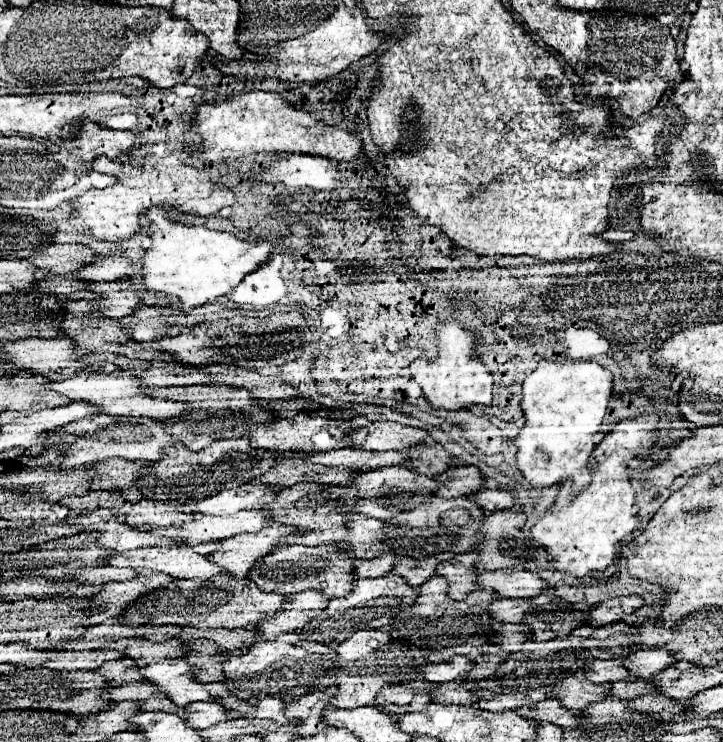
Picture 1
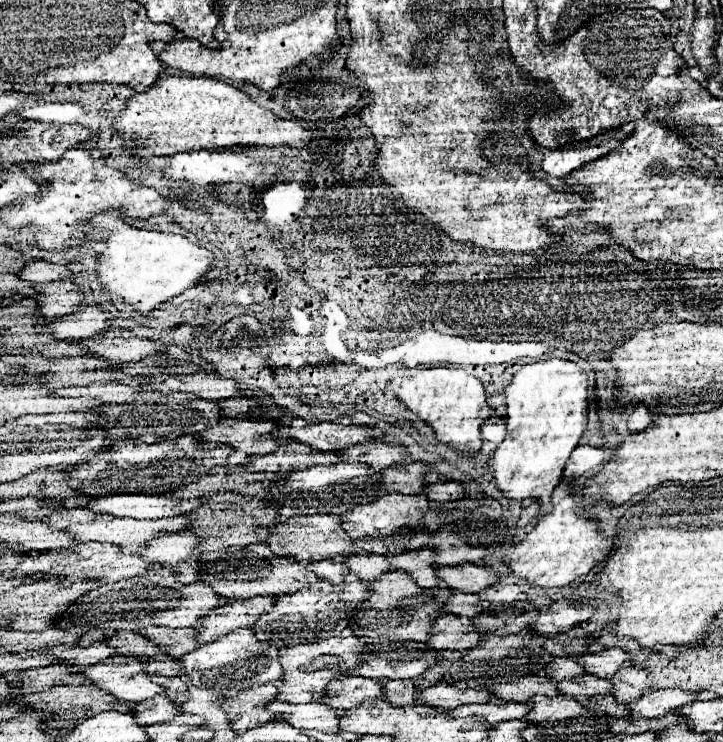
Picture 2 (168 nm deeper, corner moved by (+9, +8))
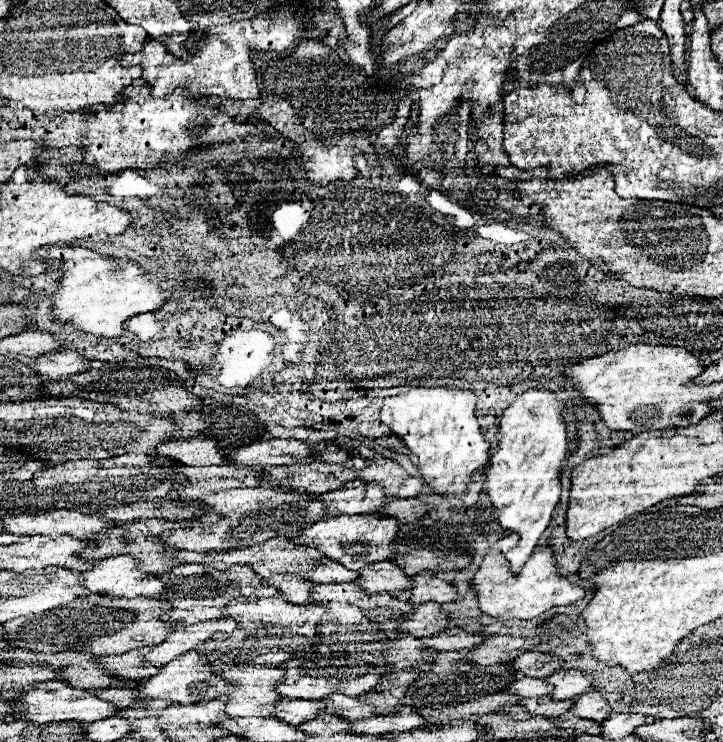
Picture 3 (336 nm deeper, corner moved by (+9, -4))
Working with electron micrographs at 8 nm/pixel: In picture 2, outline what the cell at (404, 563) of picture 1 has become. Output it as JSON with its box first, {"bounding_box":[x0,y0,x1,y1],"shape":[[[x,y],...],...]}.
{"bounding_box":[347,554,391,580],"shape":[[[353,554],[347,560],[347,566],[353,574],[357,574],[361,580],[377,580],[379,576],[391,572],[389,568],[389,558],[385,554]]]}

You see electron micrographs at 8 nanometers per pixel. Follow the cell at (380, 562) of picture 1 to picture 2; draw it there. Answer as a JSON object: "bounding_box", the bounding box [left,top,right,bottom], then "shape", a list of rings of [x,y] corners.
{"bounding_box":[309,560,351,584],"shape":[[[323,560],[323,562],[313,562],[309,566],[321,580],[329,580],[333,584],[337,582],[347,582],[351,572],[347,568],[345,562],[339,562],[339,560]]]}

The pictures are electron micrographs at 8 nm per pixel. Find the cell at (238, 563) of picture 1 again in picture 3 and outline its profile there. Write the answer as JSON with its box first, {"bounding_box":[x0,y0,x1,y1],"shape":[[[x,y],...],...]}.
{"bounding_box":[81,556,163,598],"shape":[[[131,556],[103,558],[91,564],[91,570],[83,572],[81,584],[89,594],[105,594],[111,598],[159,598],[159,592],[163,592],[163,582],[141,574],[137,560]]]}

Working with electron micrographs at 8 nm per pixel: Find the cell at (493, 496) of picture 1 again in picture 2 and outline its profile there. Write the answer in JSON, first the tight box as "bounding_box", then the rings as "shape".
{"bounding_box":[425,482,465,502],"shape":[[[437,482],[437,484],[429,484],[429,488],[425,488],[425,494],[429,496],[429,500],[435,502],[447,502],[447,500],[459,500],[465,496],[465,484],[463,482]]]}

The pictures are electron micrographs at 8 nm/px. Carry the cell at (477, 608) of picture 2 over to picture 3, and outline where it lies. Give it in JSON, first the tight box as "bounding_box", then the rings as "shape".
{"bounding_box":[397,602,449,638],"shape":[[[423,602],[415,608],[411,618],[403,620],[397,630],[411,634],[413,638],[425,638],[431,634],[437,634],[441,630],[447,630],[449,618],[443,616],[443,610],[435,602]]]}

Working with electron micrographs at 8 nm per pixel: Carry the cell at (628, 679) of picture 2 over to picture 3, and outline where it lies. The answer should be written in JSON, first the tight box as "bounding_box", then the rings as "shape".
{"bounding_box":[571,692,609,720],"shape":[[[585,692],[577,698],[573,698],[573,708],[571,712],[577,716],[577,718],[589,718],[589,720],[605,720],[605,716],[609,716],[609,706],[607,702],[603,700],[603,696],[599,692]]]}

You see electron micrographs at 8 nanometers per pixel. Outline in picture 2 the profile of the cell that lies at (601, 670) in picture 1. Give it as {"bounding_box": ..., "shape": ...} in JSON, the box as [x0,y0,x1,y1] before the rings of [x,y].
{"bounding_box":[545,656,585,682],"shape":[[[563,656],[563,658],[555,658],[555,660],[545,668],[545,674],[547,674],[549,678],[561,682],[561,680],[571,680],[571,678],[583,676],[583,674],[585,674],[585,666],[581,666],[575,658]]]}

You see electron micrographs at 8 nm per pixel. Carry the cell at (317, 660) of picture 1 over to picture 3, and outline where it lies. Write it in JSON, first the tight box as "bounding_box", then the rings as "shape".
{"bounding_box":[135,650,223,704],"shape":[[[191,650],[183,656],[179,656],[177,660],[161,666],[155,676],[145,678],[143,684],[139,682],[139,686],[135,690],[139,692],[139,698],[145,698],[145,700],[163,698],[163,700],[171,700],[171,702],[179,702],[179,704],[213,700],[219,696],[219,692],[223,692],[223,684],[219,684],[219,680],[215,680],[215,676],[211,676],[211,672],[207,672],[207,668],[209,668],[209,664],[205,664],[203,656],[195,650]]]}

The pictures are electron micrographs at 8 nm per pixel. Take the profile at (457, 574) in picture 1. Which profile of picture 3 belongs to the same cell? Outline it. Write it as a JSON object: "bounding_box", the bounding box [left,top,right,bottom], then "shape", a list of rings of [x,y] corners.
{"bounding_box":[355,560,411,596],"shape":[[[391,560],[365,564],[357,574],[359,576],[357,576],[355,584],[369,596],[371,596],[371,592],[375,592],[375,594],[403,592],[403,588],[407,588],[407,584],[411,584],[411,578],[399,566],[395,566]]]}

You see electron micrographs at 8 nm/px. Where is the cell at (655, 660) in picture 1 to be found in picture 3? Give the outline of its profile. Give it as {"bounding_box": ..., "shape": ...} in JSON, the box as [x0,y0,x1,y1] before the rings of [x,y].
{"bounding_box":[545,670,591,700],"shape":[[[559,670],[559,672],[551,674],[549,678],[545,678],[545,682],[555,688],[549,694],[553,700],[565,700],[565,698],[569,700],[573,696],[579,696],[579,694],[591,690],[591,682],[579,670]]]}

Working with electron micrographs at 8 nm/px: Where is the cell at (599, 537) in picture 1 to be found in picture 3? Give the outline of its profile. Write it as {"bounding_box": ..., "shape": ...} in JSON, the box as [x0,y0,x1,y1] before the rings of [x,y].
{"bounding_box":[471,546,587,620],"shape":[[[537,546],[527,564],[519,574],[511,574],[509,564],[500,552],[489,552],[485,557],[475,576],[471,578],[473,592],[479,600],[479,610],[487,616],[499,618],[499,620],[531,620],[541,616],[543,612],[555,608],[573,604],[579,598],[585,596],[587,590],[575,586],[567,576],[561,576],[555,562],[553,562],[553,550],[547,546]]]}

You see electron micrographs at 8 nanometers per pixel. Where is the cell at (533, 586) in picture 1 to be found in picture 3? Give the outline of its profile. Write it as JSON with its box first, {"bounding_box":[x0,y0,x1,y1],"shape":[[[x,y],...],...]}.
{"bounding_box":[407,572,457,604],"shape":[[[427,572],[423,576],[417,574],[413,578],[413,586],[411,586],[407,600],[413,604],[421,604],[421,602],[429,602],[429,600],[439,602],[439,604],[449,604],[449,602],[457,600],[457,592],[449,582],[439,580],[437,576]]]}

